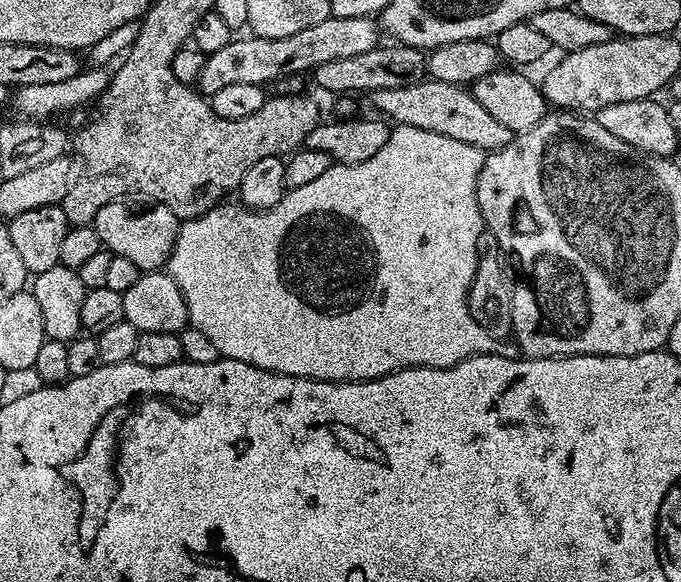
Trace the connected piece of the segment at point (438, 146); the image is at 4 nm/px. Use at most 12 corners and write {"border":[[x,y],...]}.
{"border":[[396,130],[183,221],[221,357],[380,380],[489,355],[482,153]]}

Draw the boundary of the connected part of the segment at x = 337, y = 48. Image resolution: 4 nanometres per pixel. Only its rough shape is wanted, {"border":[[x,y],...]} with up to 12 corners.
{"border":[[330,15],[286,38],[245,34],[207,53],[205,97],[272,86],[377,47],[371,16]]}

